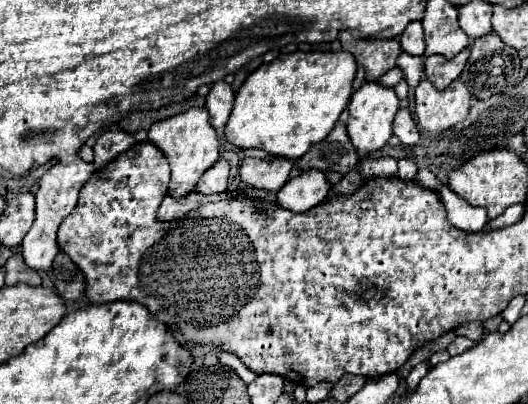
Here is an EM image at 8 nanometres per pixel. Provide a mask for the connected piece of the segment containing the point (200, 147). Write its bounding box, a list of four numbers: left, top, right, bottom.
[149,108,219,198]

